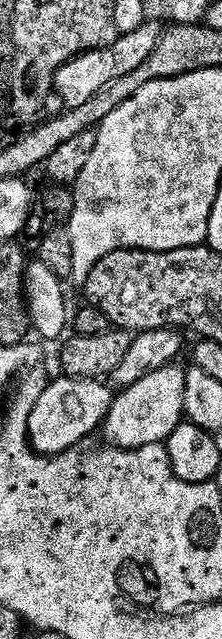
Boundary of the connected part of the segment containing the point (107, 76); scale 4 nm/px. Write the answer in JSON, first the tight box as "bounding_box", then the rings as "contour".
{"bounding_box":[52,19,162,109],"contour":[[[149,19],[135,31],[120,34],[115,39],[115,43],[111,43],[107,47],[89,49],[86,53],[72,57],[67,64],[59,67],[54,73],[52,92],[55,97],[57,93],[57,97],[62,101],[65,109],[83,107],[83,103],[87,103],[95,95],[99,95],[99,91],[103,91],[103,87],[107,87],[107,83],[115,83],[115,79],[123,79],[123,75],[131,75],[131,71],[137,70],[139,63],[143,63],[143,59],[147,59],[147,55],[151,55],[151,51],[155,51],[162,32],[162,26],[157,26],[153,19]]]}

